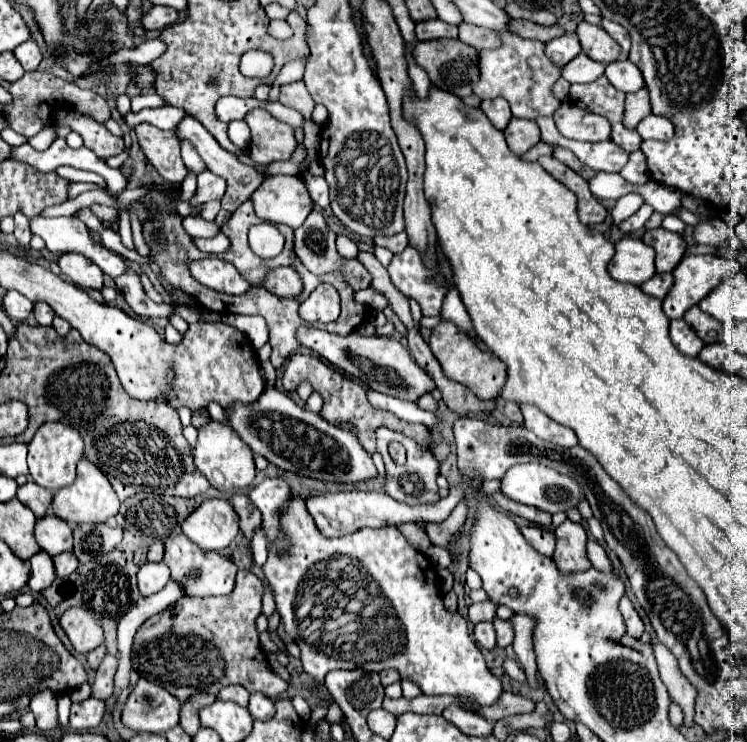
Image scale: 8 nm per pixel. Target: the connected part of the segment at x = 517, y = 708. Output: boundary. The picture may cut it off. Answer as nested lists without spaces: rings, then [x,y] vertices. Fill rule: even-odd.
[[[503,693],[501,699],[493,705],[487,707],[485,711],[481,711],[483,717],[487,717],[491,723],[495,723],[501,717],[509,717],[509,715],[519,715],[519,713],[531,713],[535,711],[535,703],[531,699],[525,699],[521,695],[513,695],[513,693]]]

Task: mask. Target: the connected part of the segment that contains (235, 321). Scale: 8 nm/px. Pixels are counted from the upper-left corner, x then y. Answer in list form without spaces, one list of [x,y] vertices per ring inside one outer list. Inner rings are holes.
[[[223,315],[221,321],[225,325],[237,327],[241,333],[245,333],[255,349],[261,349],[263,343],[267,343],[267,339],[269,339],[267,325],[265,325],[263,317],[257,317],[257,315],[255,317],[249,317],[249,315]]]

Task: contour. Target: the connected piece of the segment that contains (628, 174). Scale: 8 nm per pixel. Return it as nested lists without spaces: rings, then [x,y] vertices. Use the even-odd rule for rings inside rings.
[[[635,151],[629,155],[629,163],[621,169],[621,175],[631,183],[631,185],[641,185],[645,179],[649,179],[645,155],[641,151]]]

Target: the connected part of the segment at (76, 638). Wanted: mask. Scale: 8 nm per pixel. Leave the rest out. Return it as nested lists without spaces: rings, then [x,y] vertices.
[[[73,607],[73,609],[65,611],[61,615],[59,623],[77,653],[89,653],[103,643],[103,631],[101,631],[99,623],[85,609]]]

